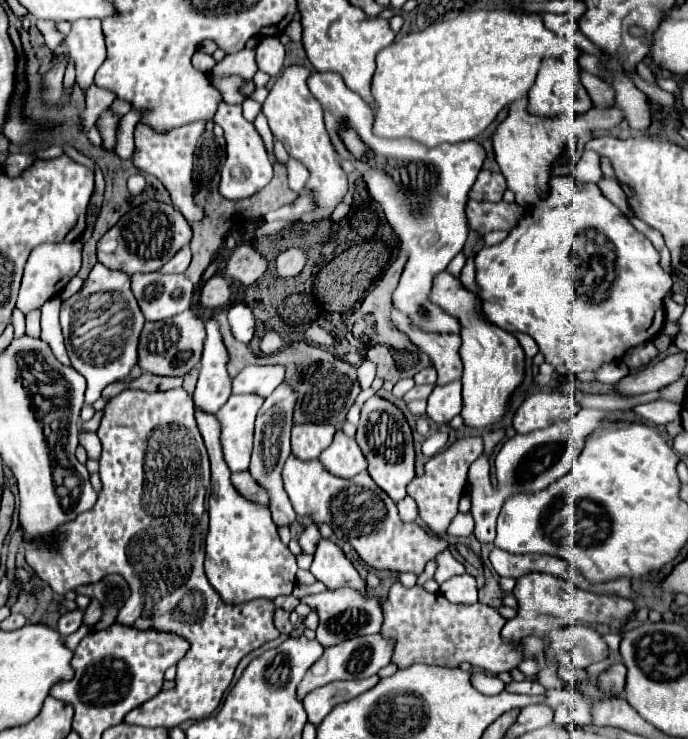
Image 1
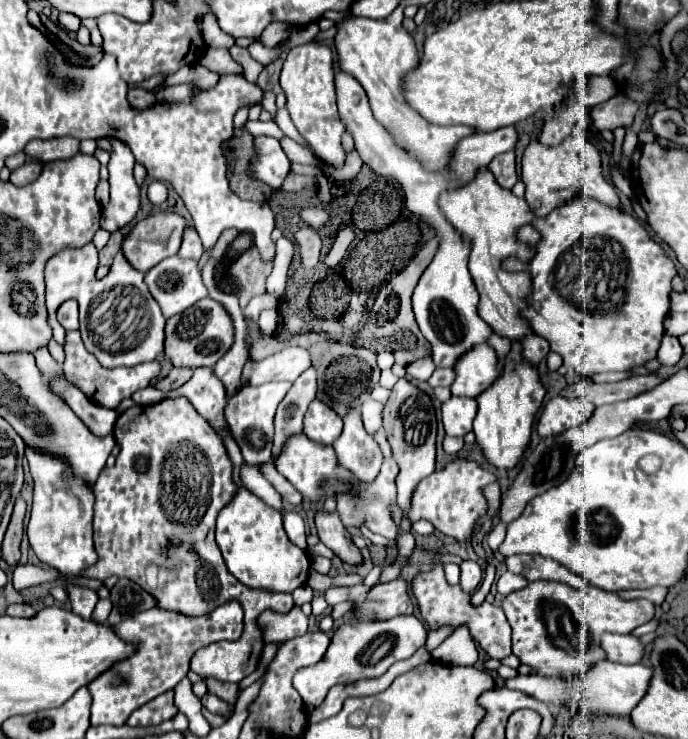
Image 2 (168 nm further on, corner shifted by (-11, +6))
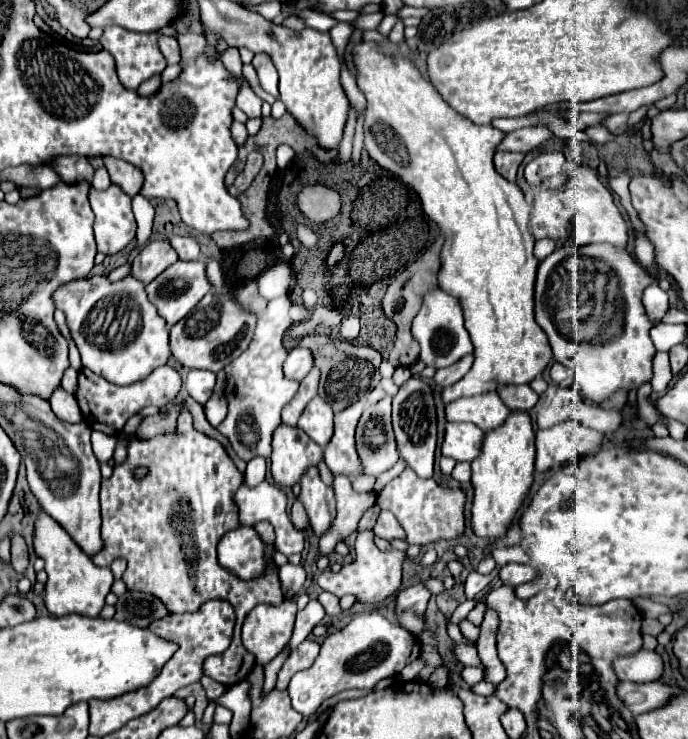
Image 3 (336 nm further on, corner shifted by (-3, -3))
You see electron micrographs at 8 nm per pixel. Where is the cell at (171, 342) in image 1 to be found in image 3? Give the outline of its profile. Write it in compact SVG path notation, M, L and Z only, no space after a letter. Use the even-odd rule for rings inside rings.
M208 293L188 317L180 319L170 327L170 351L172 357L184 369L208 369L222 371L232 359L236 359L250 343L254 333L256 315L242 311L242 307L230 295L212 295Z

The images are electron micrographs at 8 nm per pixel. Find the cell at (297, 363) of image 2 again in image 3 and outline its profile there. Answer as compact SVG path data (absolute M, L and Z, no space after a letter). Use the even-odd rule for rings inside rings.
M294 347L292 351L288 351L288 359L284 361L284 377L300 381L302 377L308 375L310 369L312 369L312 355L308 349Z

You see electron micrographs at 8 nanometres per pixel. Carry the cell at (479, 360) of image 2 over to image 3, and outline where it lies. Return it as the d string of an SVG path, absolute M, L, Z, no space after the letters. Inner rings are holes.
M480 393L476 397L460 397L446 405L448 421L470 421L480 429L494 429L502 425L510 409L502 403L498 393Z

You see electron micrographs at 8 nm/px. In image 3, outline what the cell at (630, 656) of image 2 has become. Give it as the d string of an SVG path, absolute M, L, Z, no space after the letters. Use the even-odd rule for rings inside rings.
M642 647L640 651L630 653L628 657L616 657L614 671L618 679L624 681L636 681L636 683L656 681L662 675L662 659L658 653Z

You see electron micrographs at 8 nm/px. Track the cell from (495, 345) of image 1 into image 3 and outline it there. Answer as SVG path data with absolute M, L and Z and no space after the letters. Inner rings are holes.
M512 409L504 425L484 433L484 447L480 457L472 461L472 485L474 485L474 503L470 525L478 537L498 539L504 537L510 521L514 519L518 507L522 505L534 473L534 429L528 411Z

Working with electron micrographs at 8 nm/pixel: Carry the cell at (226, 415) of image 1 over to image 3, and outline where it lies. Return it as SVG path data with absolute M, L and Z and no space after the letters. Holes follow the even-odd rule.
M288 297L272 299L268 307L258 315L254 339L250 341L248 349L236 357L232 363L226 365L226 399L228 399L228 415L218 425L218 431L228 437L232 449L236 455L244 461L250 461L254 457L268 459L272 453L272 433L280 425L280 411L282 407L294 397L298 391L298 381L286 379L282 371L282 363L286 359L286 351L282 347L282 331L292 325L290 319L290 301Z

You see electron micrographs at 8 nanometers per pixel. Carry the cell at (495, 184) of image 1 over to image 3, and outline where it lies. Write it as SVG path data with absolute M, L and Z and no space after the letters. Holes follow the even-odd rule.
M496 153L494 155L494 169L508 181L516 181L518 165L522 163L524 153Z

